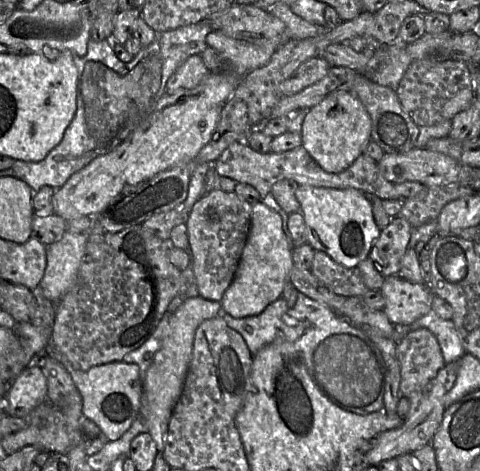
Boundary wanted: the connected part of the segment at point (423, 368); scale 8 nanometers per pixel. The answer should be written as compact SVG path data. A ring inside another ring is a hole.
M426 328L410 331L397 343L400 393L409 397L431 381L446 363L436 337Z

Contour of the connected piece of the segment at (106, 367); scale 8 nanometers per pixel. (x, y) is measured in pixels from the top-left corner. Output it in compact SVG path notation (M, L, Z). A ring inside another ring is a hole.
M49 343L44 354L56 359L70 374L83 400L82 412L86 418L95 422L105 440L119 439L131 426L141 401L141 382L139 366L136 363L114 361L91 367L86 371L75 369L71 362Z

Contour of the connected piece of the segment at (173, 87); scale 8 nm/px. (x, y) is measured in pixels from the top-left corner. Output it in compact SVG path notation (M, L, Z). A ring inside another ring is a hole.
M201 55L188 57L169 77L165 94L173 94L178 89L197 87L211 72L206 67Z

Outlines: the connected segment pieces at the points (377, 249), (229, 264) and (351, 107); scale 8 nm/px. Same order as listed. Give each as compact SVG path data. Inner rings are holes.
M400 216L391 218L388 226L381 230L368 257L384 278L398 276L400 262L409 247L411 233L412 227Z
M214 189L192 208L185 224L199 296L221 301L234 280L251 225L252 205L235 192Z
M338 92L307 111L300 135L302 147L324 171L339 173L364 153L371 140L371 119L357 96L351 92Z

